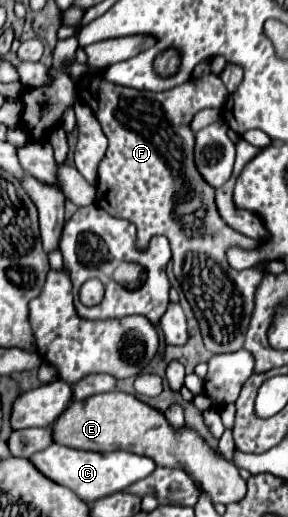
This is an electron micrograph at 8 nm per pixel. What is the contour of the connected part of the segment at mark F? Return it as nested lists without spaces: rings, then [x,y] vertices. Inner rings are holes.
[[[86,74],[86,76],[82,76],[82,78],[78,80],[78,84],[76,84],[76,94],[80,96],[80,100],[82,100],[84,104],[88,104],[88,106],[92,108],[94,116],[100,120],[102,130],[104,130],[104,134],[106,134],[106,138],[108,138],[108,150],[106,150],[106,156],[104,156],[104,160],[100,162],[100,168],[98,168],[98,184],[96,184],[98,194],[96,194],[96,204],[98,204],[102,210],[106,210],[108,214],[114,214],[114,216],[118,216],[118,218],[124,218],[124,220],[130,220],[130,222],[136,224],[136,246],[138,246],[138,248],[144,248],[144,246],[148,244],[148,240],[153,236],[158,236],[158,234],[166,236],[166,238],[170,240],[170,246],[172,246],[174,276],[178,278],[178,282],[180,282],[180,286],[182,286],[182,290],[184,290],[184,294],[186,294],[186,300],[190,302],[190,306],[192,306],[192,310],[194,310],[194,316],[196,316],[196,320],[198,320],[198,326],[200,326],[200,332],[202,332],[202,338],[204,338],[204,344],[206,344],[208,352],[212,352],[212,354],[226,354],[226,352],[238,352],[238,350],[242,350],[242,346],[244,346],[244,336],[246,336],[246,330],[248,330],[252,312],[254,312],[256,290],[258,290],[258,284],[262,282],[262,278],[266,276],[266,264],[268,264],[268,260],[258,262],[258,264],[254,264],[252,268],[240,270],[240,272],[228,266],[228,260],[226,260],[228,248],[238,246],[238,248],[254,250],[254,248],[260,248],[262,242],[252,240],[252,238],[236,232],[236,230],[230,228],[230,226],[222,220],[222,216],[218,214],[216,202],[214,202],[216,190],[202,178],[202,174],[200,174],[198,168],[196,168],[196,162],[194,162],[194,132],[190,130],[190,122],[192,122],[192,118],[194,118],[196,112],[204,110],[204,108],[222,108],[222,106],[226,104],[226,100],[228,100],[228,90],[226,90],[226,86],[222,84],[222,80],[220,80],[216,74],[208,74],[208,76],[200,78],[200,80],[188,80],[188,82],[176,86],[176,88],[172,88],[172,90],[146,92],[146,90],[134,90],[134,88],[124,88],[124,86],[108,84],[100,74]]]

